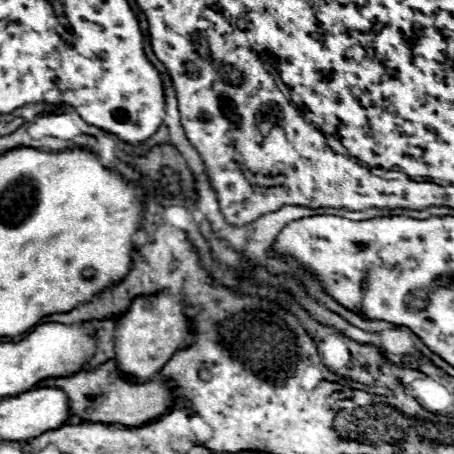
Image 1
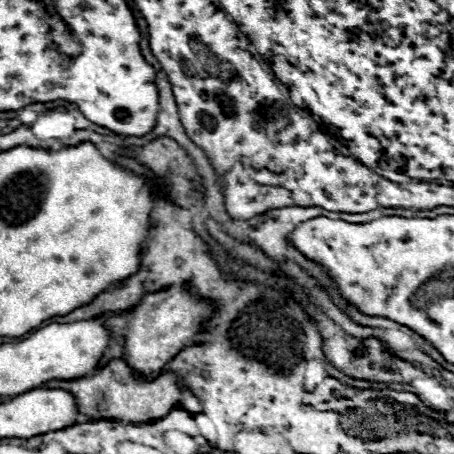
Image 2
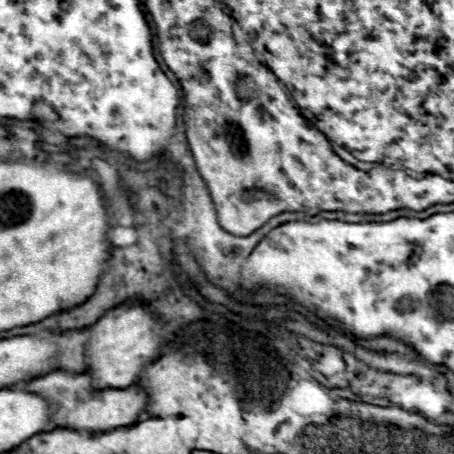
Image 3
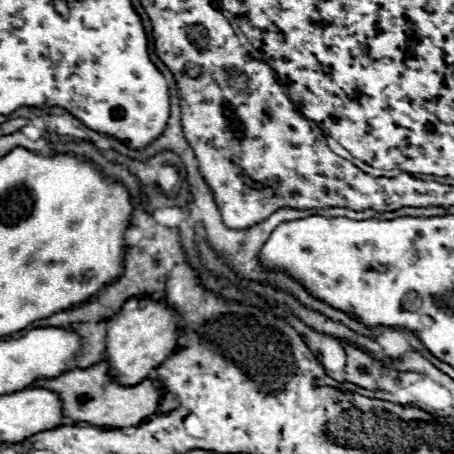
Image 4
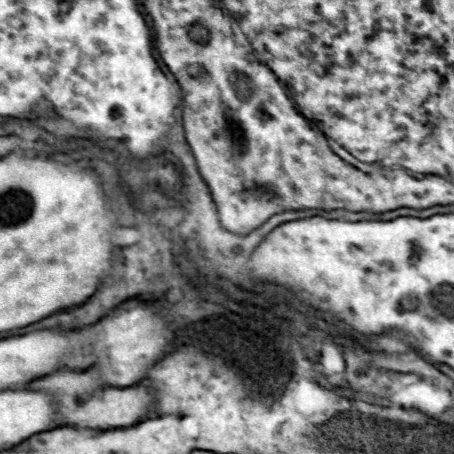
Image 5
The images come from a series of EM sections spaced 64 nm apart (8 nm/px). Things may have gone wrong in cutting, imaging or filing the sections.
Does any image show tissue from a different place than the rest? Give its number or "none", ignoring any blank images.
none

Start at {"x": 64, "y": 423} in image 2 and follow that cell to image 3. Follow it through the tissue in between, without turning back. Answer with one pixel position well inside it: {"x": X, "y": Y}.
{"x": 8, "y": 417}

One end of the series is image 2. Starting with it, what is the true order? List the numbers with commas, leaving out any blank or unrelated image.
2, 1, 4, 5, 3

